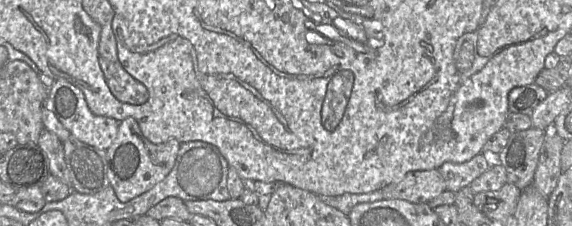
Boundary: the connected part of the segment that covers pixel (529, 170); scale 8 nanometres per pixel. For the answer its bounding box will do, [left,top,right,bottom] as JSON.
[493,127,546,191]

